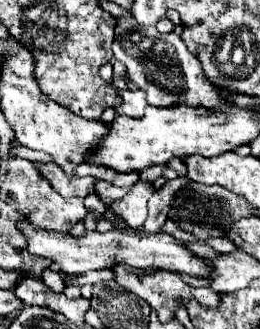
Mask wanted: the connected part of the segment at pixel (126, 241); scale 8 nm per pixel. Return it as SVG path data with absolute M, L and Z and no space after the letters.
M26 217L18 219L18 229L28 239L30 255L40 255L40 257L52 259L54 263L60 265L60 269L66 275L84 273L90 269L108 269L116 263L124 263L124 265L138 267L138 269L154 267L154 269L172 271L178 275L194 277L194 279L208 279L214 271L214 267L204 257L198 257L184 245L184 241L180 241L168 233L158 233L154 237L146 237L146 235L130 235L130 233L112 229L106 233L86 231L86 235L74 237L70 233L54 233L54 231L48 231L42 227L34 227Z

